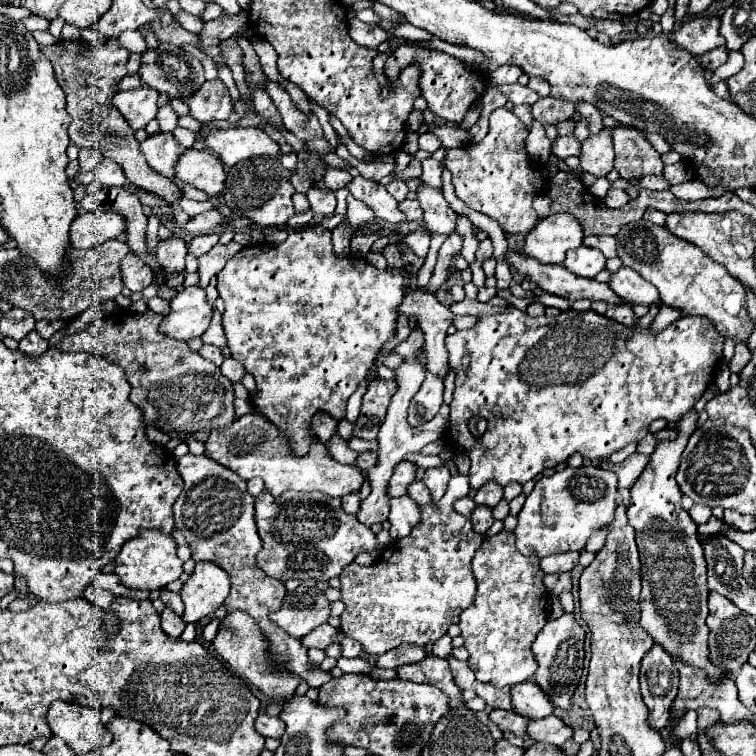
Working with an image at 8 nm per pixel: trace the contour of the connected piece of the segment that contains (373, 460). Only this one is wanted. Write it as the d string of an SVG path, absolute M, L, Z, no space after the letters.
M364 451L364 453L360 453L360 457L358 457L358 461L356 461L356 465L362 469L362 471L368 471L370 467L374 467L378 463L378 455L374 453L374 451Z

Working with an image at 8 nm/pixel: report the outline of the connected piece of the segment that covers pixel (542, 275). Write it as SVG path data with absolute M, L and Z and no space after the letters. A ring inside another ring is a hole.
M508 253L506 259L532 283L536 283L540 289L552 295L564 297L568 301L590 299L590 301L604 301L608 305L622 303L622 297L616 297L614 291L606 283L598 283L594 279L584 279L584 277L574 277L574 273L570 273L562 265L542 265L530 257L516 255L516 253Z

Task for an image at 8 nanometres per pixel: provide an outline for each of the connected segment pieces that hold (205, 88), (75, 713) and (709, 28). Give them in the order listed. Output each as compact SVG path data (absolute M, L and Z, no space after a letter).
M220 79L206 81L196 95L182 101L188 103L192 117L196 117L200 123L226 121L230 119L230 113L232 113L230 91Z
M54 701L48 711L48 725L76 755L100 751L112 743L112 733L98 721L98 711L82 705Z
M696 15L688 19L678 31L672 31L668 35L668 41L680 49L690 51L690 55L698 57L718 45L724 45L722 35L718 33L718 25L720 25L720 19L716 17L706 19L702 15Z

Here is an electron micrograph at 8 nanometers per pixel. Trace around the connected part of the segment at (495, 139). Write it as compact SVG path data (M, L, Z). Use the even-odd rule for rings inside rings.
M502 107L490 113L490 131L482 143L448 149L448 155L444 159L444 165L452 173L452 183L458 199L462 199L470 209L492 217L506 233L512 235L526 235L538 223L532 201L546 187L542 173L522 147L526 137L528 131L524 123L512 111ZM502 111L508 115L502 117ZM500 119L506 121L506 127Z

